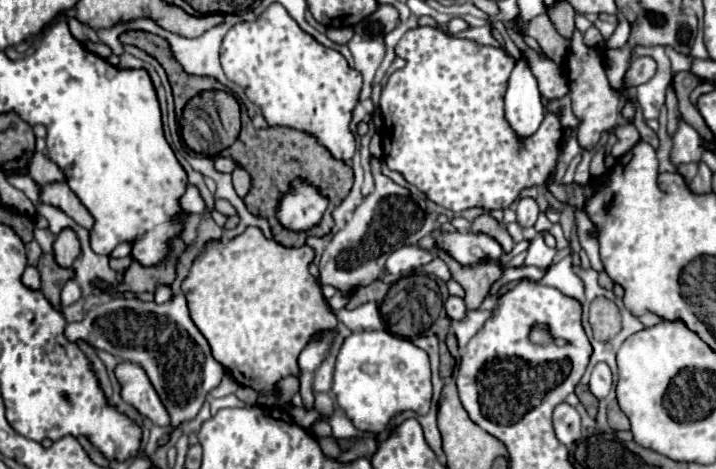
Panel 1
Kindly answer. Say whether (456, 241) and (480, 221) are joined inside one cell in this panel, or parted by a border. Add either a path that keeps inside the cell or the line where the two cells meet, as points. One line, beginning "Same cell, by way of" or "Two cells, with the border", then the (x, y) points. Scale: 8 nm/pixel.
Two cells, with the border (470, 231), (492, 236), (495, 240), (497, 240), (499, 244), (501, 244), (504, 253)

